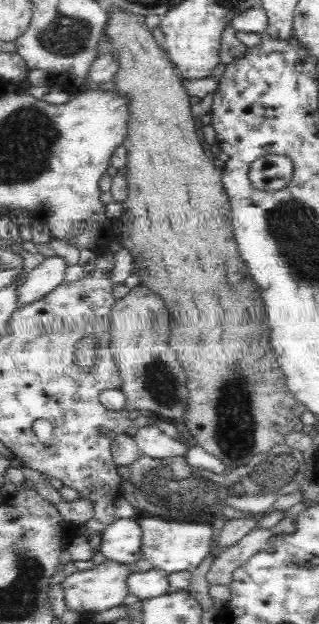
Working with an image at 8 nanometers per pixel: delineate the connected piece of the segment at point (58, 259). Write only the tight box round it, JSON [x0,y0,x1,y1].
[17,255,67,307]

